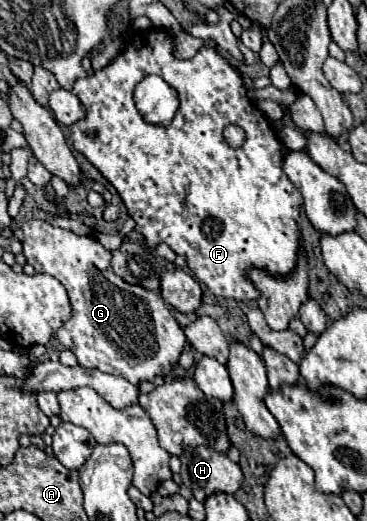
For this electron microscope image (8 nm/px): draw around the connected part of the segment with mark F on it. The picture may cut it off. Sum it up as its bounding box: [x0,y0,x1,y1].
[69,29,303,299]

